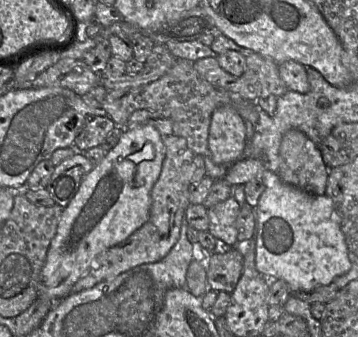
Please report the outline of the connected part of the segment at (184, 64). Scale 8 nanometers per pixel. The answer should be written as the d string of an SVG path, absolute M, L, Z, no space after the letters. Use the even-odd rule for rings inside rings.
M176 59L173 66L158 80L135 88L108 90L100 108L104 109L116 125L127 125L130 115L141 109L160 112L173 123L173 134L186 139L188 147L196 154L210 156L208 134L214 110L220 106L233 107L243 120L255 125L260 107L255 101L243 99L206 81L194 68L194 62Z

